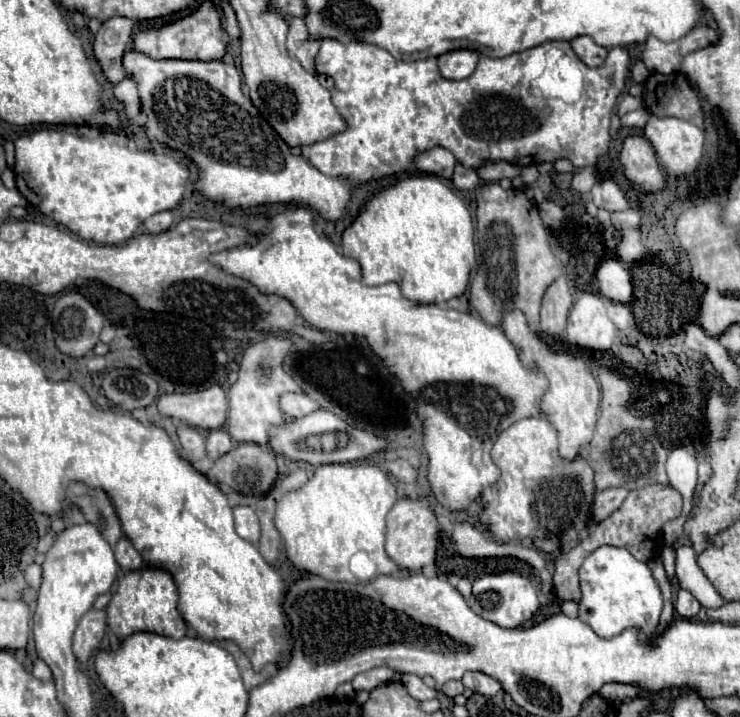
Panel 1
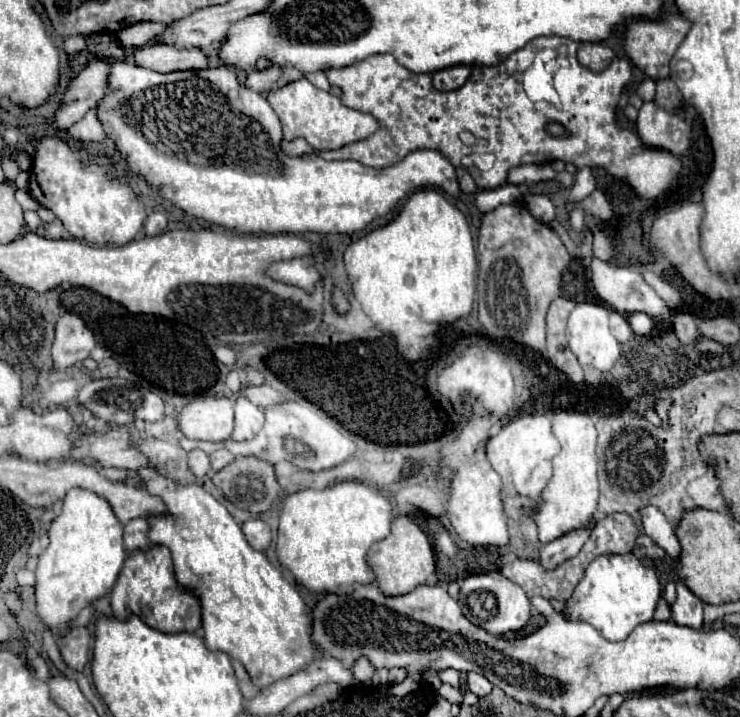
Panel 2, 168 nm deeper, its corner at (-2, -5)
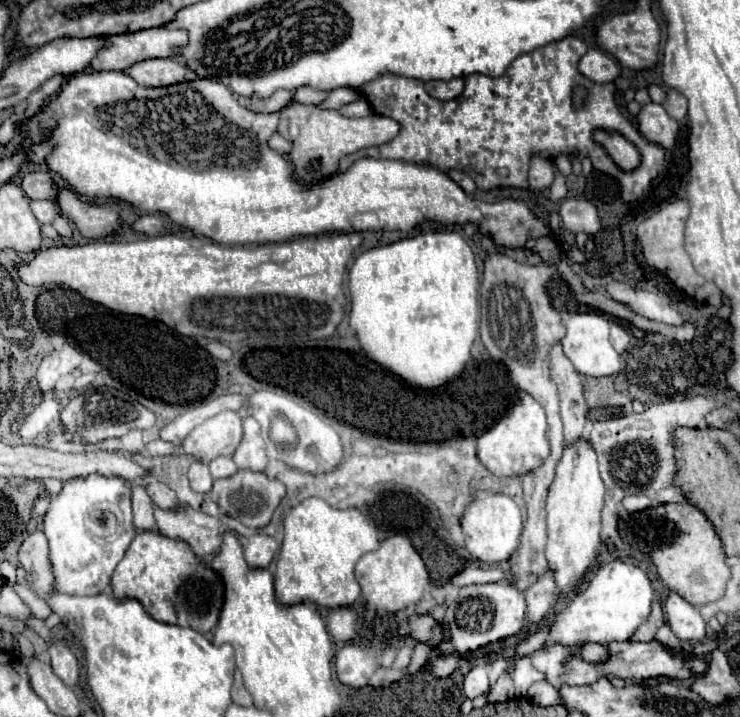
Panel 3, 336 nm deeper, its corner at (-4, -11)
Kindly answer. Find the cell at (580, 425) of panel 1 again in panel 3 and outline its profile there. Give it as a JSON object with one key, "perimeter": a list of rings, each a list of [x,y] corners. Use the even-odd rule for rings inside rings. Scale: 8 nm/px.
{"perimeter":[[[586,438],[564,446],[564,454],[556,464],[556,476],[548,488],[546,522],[548,522],[548,566],[554,570],[556,586],[568,594],[582,582],[588,568],[596,562],[600,550],[600,514],[604,506],[604,482],[598,474],[596,452]]]}

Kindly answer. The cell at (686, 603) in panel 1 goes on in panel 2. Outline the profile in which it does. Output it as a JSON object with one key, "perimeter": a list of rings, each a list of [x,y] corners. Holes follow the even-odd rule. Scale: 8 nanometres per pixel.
{"perimeter":[[[676,580],[676,602],[672,606],[672,622],[690,628],[702,626],[702,600],[694,596],[680,580]]]}

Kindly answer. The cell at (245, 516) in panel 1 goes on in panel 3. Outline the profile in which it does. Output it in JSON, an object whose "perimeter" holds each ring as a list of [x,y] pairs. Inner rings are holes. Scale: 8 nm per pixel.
{"perimeter":[[[254,534],[252,538],[246,540],[244,556],[252,568],[266,568],[272,562],[276,550],[278,550],[278,544],[272,536]]]}

